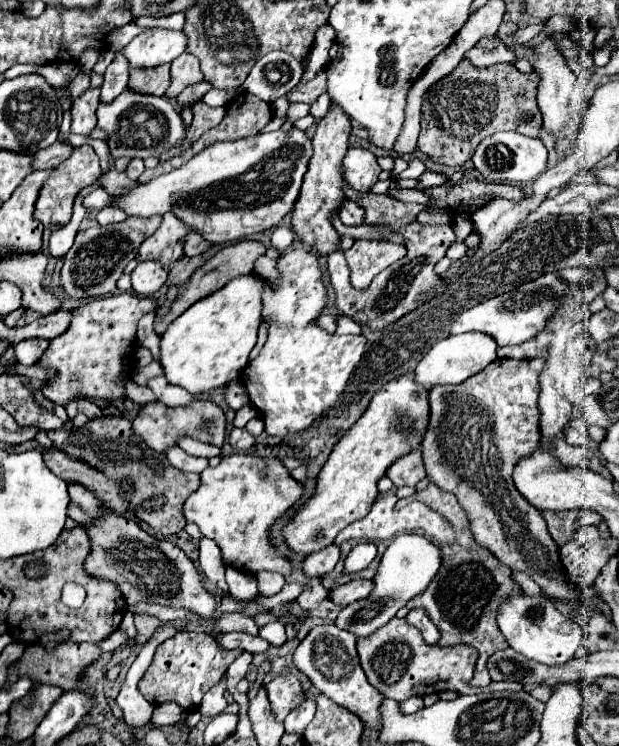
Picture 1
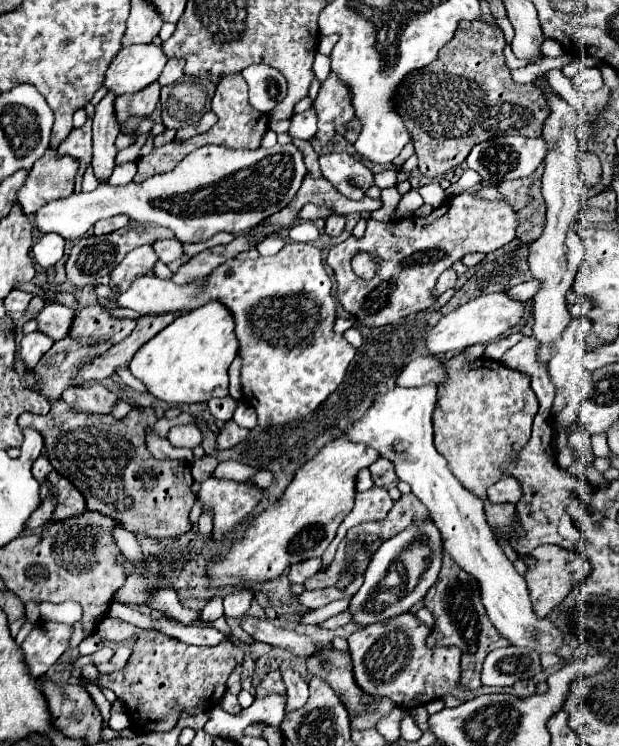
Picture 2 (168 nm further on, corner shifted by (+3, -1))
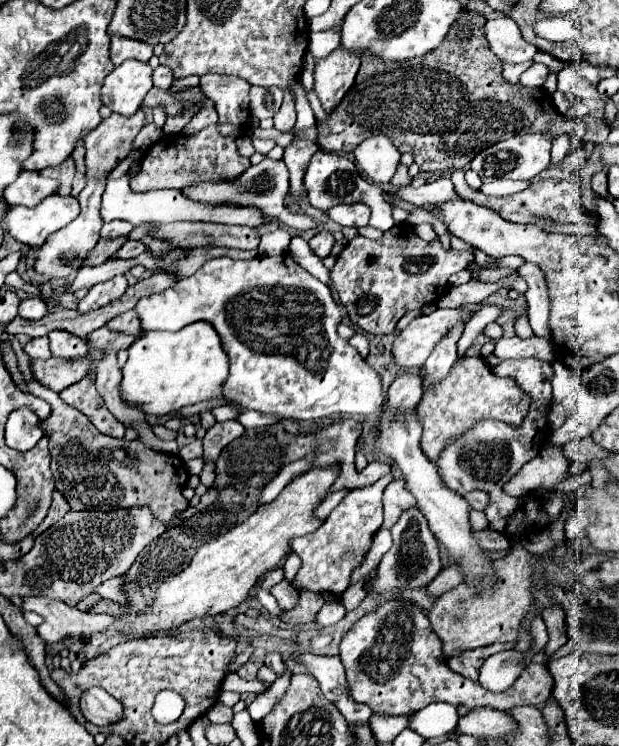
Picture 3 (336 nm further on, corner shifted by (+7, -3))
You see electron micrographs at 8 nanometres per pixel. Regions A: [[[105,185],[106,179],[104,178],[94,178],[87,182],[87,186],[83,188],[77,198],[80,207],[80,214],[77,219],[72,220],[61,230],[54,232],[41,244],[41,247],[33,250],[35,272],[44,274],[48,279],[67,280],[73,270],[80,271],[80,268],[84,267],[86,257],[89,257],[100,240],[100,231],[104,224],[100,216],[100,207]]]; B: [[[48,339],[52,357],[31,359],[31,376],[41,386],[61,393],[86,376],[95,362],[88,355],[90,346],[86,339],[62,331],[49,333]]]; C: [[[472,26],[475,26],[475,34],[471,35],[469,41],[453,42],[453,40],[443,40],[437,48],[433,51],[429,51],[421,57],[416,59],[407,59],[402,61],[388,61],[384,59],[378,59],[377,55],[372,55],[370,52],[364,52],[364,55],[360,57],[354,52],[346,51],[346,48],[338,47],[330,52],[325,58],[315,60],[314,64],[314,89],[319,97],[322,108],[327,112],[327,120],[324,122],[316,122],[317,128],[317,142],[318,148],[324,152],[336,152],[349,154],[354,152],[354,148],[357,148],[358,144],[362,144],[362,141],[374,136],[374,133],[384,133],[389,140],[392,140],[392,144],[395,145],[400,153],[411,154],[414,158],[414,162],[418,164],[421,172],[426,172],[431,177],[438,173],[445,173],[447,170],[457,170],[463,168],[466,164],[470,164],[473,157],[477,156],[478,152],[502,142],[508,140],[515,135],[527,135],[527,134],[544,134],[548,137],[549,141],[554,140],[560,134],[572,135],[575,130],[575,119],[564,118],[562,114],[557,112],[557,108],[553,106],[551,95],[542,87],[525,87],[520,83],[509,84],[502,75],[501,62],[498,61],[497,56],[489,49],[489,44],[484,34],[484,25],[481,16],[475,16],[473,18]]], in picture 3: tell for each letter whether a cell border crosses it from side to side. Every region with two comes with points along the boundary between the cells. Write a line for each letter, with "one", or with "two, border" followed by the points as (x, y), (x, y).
A: one
B: two, border (88, 355), (70, 359), (52, 357)
C: two, border (360, 57), (359, 67), (349, 89), (339, 103), (327, 112)

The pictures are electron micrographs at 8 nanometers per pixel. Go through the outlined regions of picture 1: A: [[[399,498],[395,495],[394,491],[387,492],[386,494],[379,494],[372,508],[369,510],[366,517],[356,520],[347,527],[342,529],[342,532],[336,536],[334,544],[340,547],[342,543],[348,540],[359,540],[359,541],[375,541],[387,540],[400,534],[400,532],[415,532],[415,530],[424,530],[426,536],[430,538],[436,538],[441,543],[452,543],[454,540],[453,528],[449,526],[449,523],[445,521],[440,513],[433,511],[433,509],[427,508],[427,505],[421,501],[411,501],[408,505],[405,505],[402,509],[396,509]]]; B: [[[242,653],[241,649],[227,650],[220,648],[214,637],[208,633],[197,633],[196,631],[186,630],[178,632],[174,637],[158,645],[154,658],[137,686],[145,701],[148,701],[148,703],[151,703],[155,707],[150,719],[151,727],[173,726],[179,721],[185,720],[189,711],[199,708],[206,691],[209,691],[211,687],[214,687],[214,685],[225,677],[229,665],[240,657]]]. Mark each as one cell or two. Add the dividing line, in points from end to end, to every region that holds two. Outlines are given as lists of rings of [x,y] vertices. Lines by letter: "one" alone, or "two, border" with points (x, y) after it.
A: one
B: two, border (155, 707), (160, 702), (170, 700), (189, 710)

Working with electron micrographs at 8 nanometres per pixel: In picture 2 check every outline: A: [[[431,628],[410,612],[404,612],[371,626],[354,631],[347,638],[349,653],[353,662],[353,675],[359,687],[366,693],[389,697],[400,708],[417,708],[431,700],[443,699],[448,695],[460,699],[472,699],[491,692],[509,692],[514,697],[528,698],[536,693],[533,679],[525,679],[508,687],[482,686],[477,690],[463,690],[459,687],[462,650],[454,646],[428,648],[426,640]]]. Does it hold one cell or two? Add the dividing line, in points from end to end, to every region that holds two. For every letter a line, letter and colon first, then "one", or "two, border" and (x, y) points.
A: one

